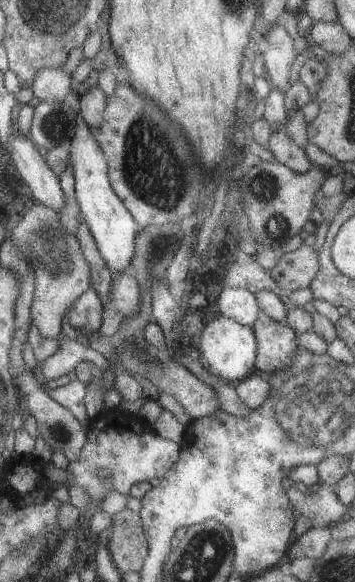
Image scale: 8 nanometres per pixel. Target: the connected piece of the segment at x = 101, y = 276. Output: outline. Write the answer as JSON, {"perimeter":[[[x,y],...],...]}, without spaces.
{"perimeter":[[[82,222],[74,234],[80,250],[82,250],[82,256],[84,256],[84,262],[88,264],[88,272],[90,272],[90,280],[92,280],[92,290],[98,294],[98,298],[102,298],[102,304],[108,302],[108,292],[110,292],[110,282],[112,282],[112,274],[110,270],[106,268],[106,264],[102,262],[98,250],[96,250],[96,244],[86,228],[86,224]]]}

